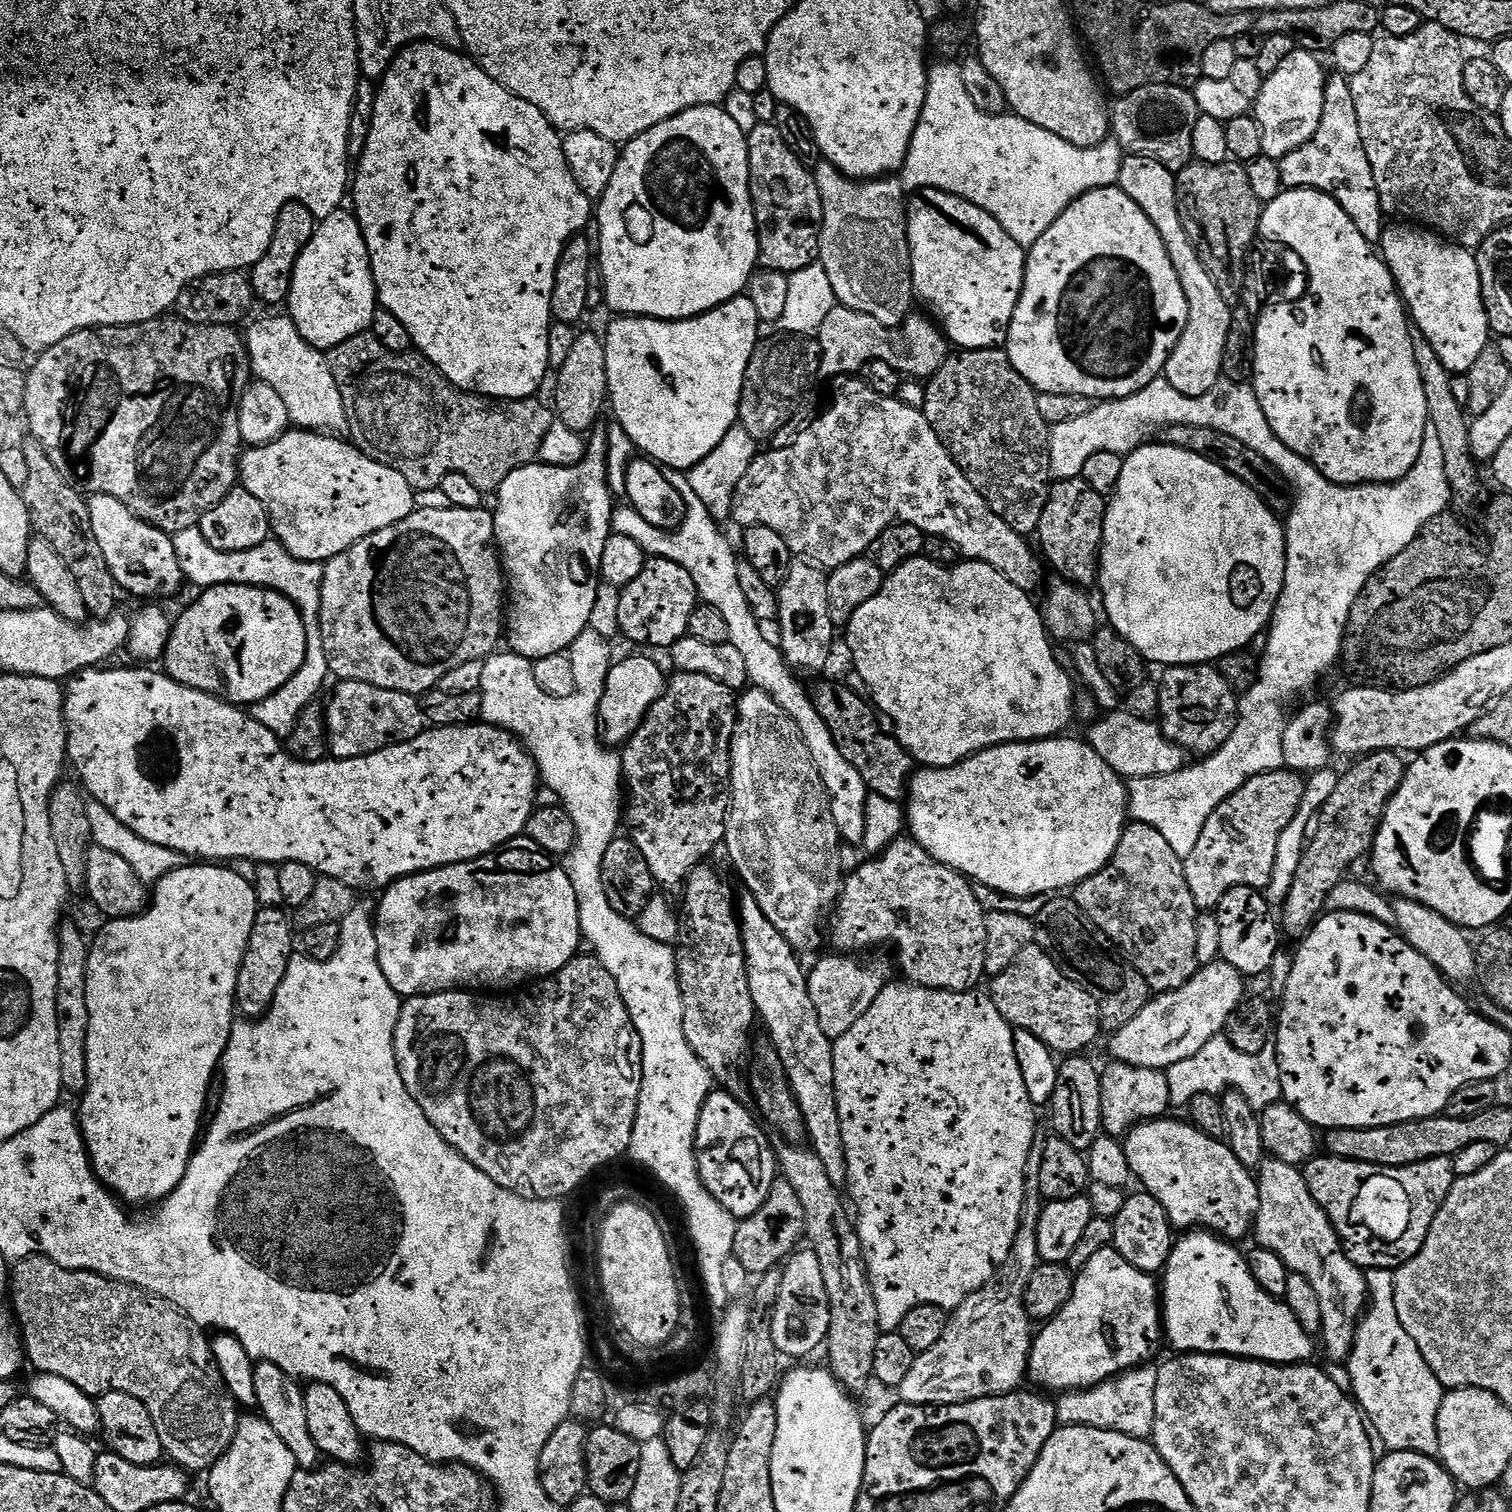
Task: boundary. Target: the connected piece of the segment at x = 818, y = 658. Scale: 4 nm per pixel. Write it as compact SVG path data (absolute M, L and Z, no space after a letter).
M793 563L786 582L780 585L779 619L780 640L778 647L784 653L788 667L797 673L820 672L832 656L832 631L834 625L830 618L830 606L826 598L828 577L825 569L815 568L813 564Z

